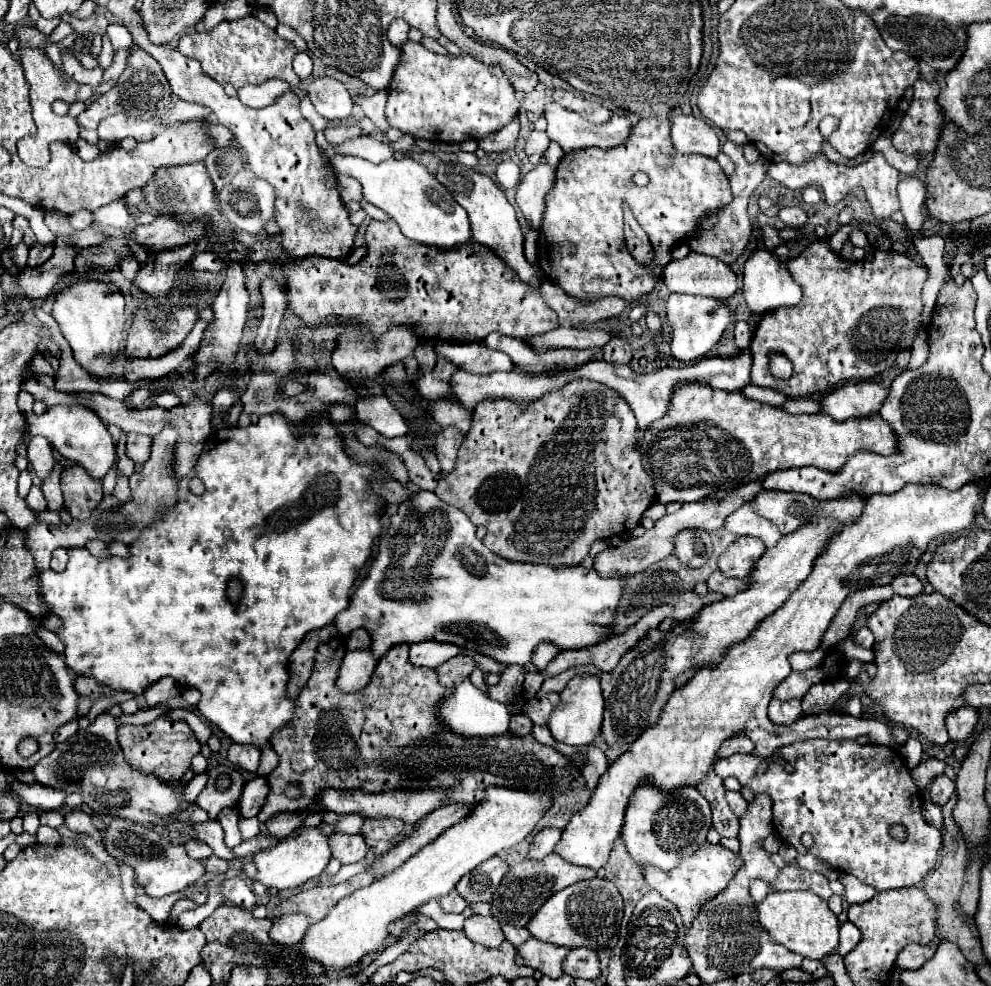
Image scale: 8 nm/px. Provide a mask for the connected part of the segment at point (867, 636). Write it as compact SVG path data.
M863 626L863 628L859 628L859 630L853 634L853 642L859 644L859 646L863 646L863 648L871 648L875 640L873 640L871 630L869 630L867 626Z

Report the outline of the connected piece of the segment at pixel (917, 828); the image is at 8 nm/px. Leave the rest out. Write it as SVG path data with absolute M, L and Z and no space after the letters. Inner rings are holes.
M805 740L785 746L775 756L767 758L765 762L769 762L769 770L761 776L755 772L763 758L753 754L734 754L717 760L713 770L721 778L735 776L741 786L749 786L753 794L769 794L773 798L775 830L785 842L793 844L799 854L811 852L813 856L825 860L831 868L853 874L863 884L873 886L877 892L885 892L893 888L917 886L927 876L927 872L937 866L941 850L941 832L921 816L921 794L909 774L909 768L905 768L903 762L893 760L893 756L895 754L889 746L859 746L855 740ZM777 758L789 760L793 770L783 770ZM891 824L903 824L907 828L909 836L905 842L895 840L889 834ZM803 834L813 834L811 848L801 844Z

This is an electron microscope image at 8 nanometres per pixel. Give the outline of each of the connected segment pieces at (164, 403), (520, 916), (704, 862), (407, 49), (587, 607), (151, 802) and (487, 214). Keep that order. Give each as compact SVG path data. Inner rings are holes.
M163 391L154 397L154 403L161 407L166 407L167 409L175 408L181 404L179 396L173 392Z
M555 852L545 856L543 860L521 860L519 864L515 864L513 868L509 868L509 872L503 876L497 892L493 892L493 900L491 900L491 916L499 918L501 922L507 922L511 926L517 928L527 928L529 920L533 918L533 914L559 890L581 882L581 880L591 880L595 878L597 872L591 868L583 868L583 866L575 866L565 862L561 856L557 856Z
M705 842L697 848L697 852L693 852L693 856L681 860L681 864L677 868L669 870L669 872L661 872L659 868L643 868L643 874L645 874L645 880L651 890L659 892L661 896L665 896L665 900L669 900L671 904L677 906L679 914L683 916L685 928L689 928L693 918L699 914L701 906L705 902L709 902L713 896L717 896L727 886L727 882L735 876L735 872L739 868L741 868L741 858L737 854L723 848L721 844Z
M407 40L401 46L401 60L387 88L387 120L413 138L433 142L479 140L501 130L519 112L519 98L507 76L497 66L487 66L469 54L443 56L419 42Z
M421 490L397 504L389 528L379 536L377 554L363 584L355 590L349 608L333 620L341 636L365 628L373 638L373 656L379 660L395 642L441 640L493 656L503 664L531 664L531 652L539 642L553 642L559 648L585 648L599 644L611 632L615 606L623 592L625 578L601 578L591 568L549 568L541 564L517 564L493 554L475 536L475 524L465 512L445 504L433 492Z
M99 714L91 726L79 732L79 736L73 736L67 742L57 744L49 756L45 756L39 764L35 764L33 774L35 782L41 786L63 790L65 794L73 792L83 794L87 802L95 806L95 812L101 814L111 812L111 816L127 818L139 824L159 824L161 818L181 812L179 794L175 790L159 782L155 776L131 770L127 766L117 742L117 722L109 714ZM113 796L125 796L125 798L113 798Z
M439 164L439 170L435 176L441 184L445 184L445 188L453 194L453 198L467 210L471 220L471 238L491 248L499 258L503 258L525 284L539 288L543 282L541 276L537 274L539 268L529 264L523 254L523 232L517 222L515 208L509 204L503 190L489 176L479 174L473 168L467 168L461 164Z

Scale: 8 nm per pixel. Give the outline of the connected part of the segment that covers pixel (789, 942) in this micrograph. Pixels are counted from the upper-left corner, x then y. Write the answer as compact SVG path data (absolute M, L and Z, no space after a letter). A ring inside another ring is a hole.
M769 892L765 900L757 904L759 922L769 932L771 940L783 944L791 952L801 954L803 958L821 960L823 956L835 952L839 942L839 922L837 916L829 910L827 902L817 894L801 892Z

